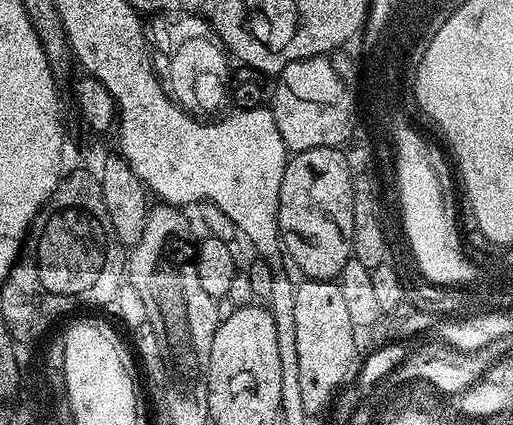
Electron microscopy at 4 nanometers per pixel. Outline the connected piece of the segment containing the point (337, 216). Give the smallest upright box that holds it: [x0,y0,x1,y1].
[279,147,353,281]

